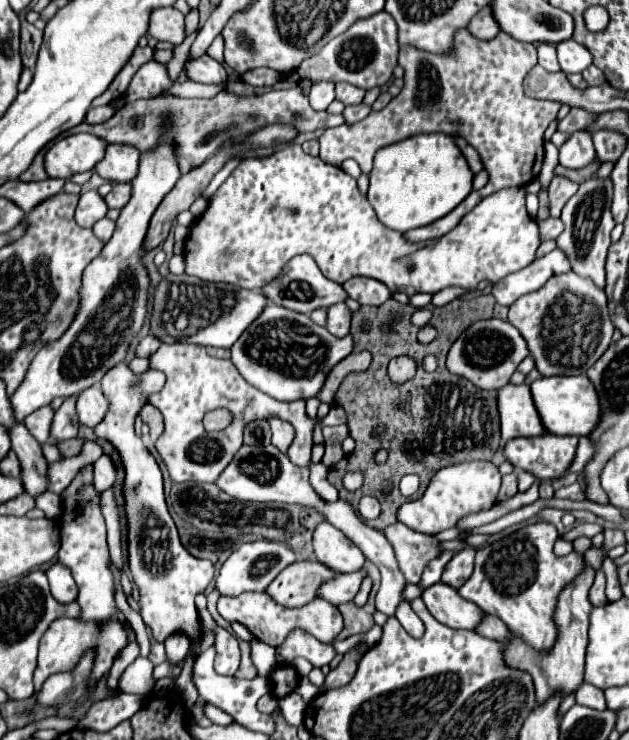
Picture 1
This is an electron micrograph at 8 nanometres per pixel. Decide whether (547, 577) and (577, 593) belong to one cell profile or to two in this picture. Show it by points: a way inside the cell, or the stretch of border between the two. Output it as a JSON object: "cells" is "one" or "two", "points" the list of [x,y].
{"cells":"two","points":[[556,644],[559,640],[559,625],[555,621],[555,611],[556,606],[559,604],[560,594],[583,575],[586,567]]}

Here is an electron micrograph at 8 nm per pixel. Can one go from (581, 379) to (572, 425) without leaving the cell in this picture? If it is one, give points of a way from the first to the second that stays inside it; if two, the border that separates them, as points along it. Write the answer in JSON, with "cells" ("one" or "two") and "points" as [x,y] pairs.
{"cells":"one","points":[[569,401]]}

